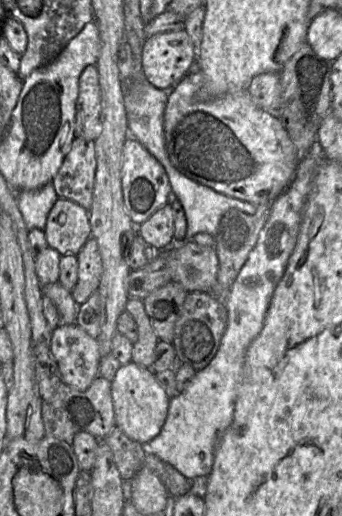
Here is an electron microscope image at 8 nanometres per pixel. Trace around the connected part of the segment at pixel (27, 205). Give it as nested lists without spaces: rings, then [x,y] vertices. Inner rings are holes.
[[[47,183],[36,190],[16,191],[17,205],[29,230],[43,230],[48,214],[58,199],[52,183]]]

